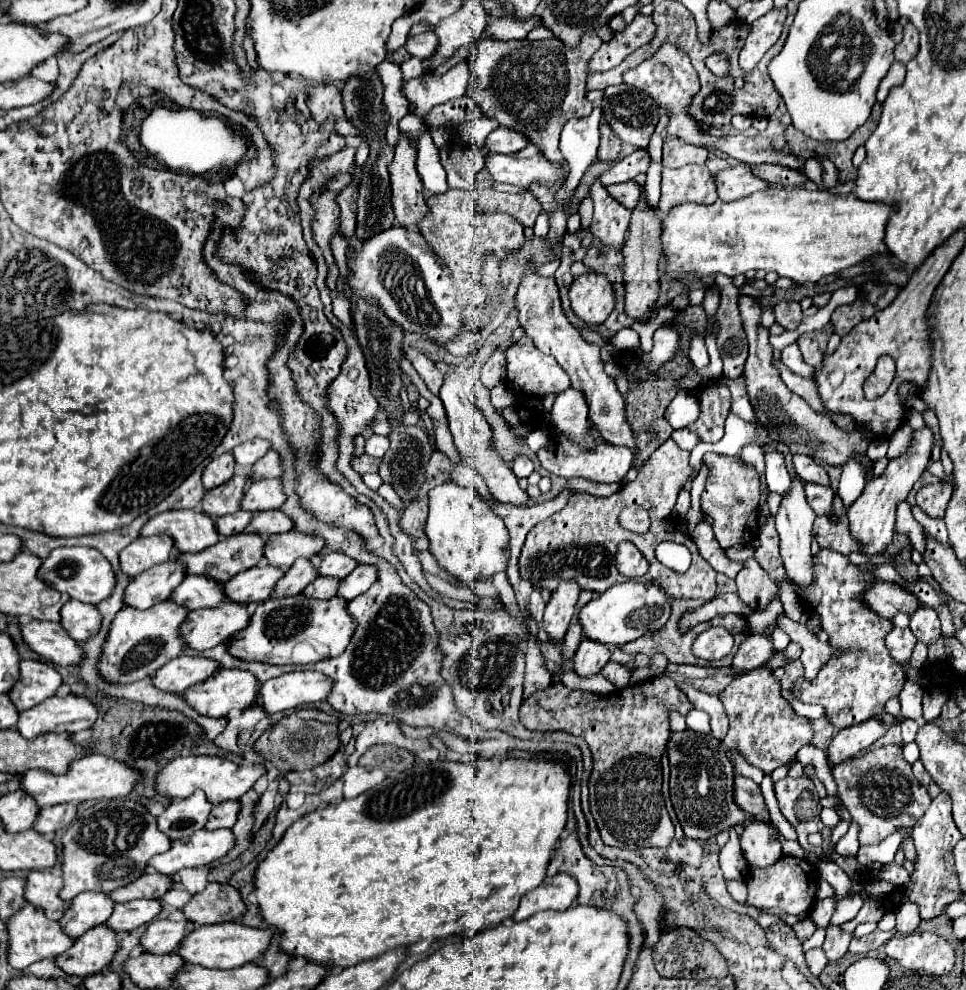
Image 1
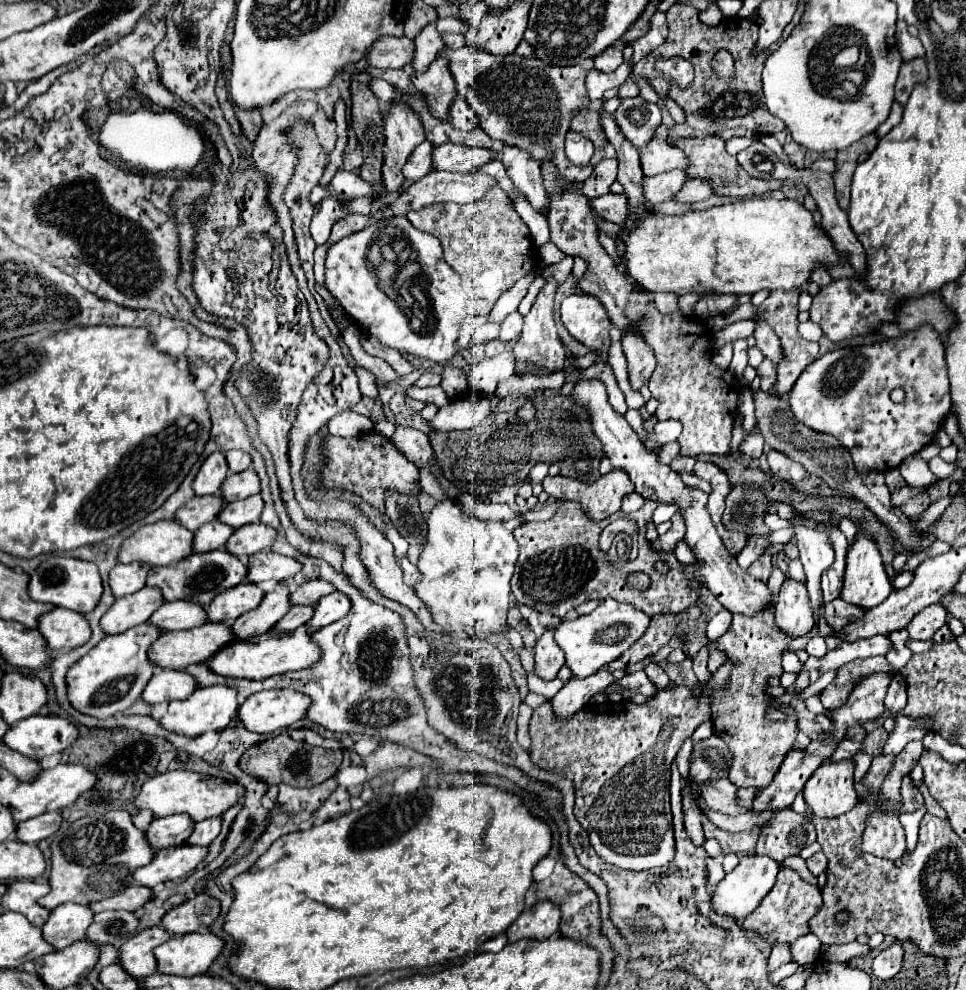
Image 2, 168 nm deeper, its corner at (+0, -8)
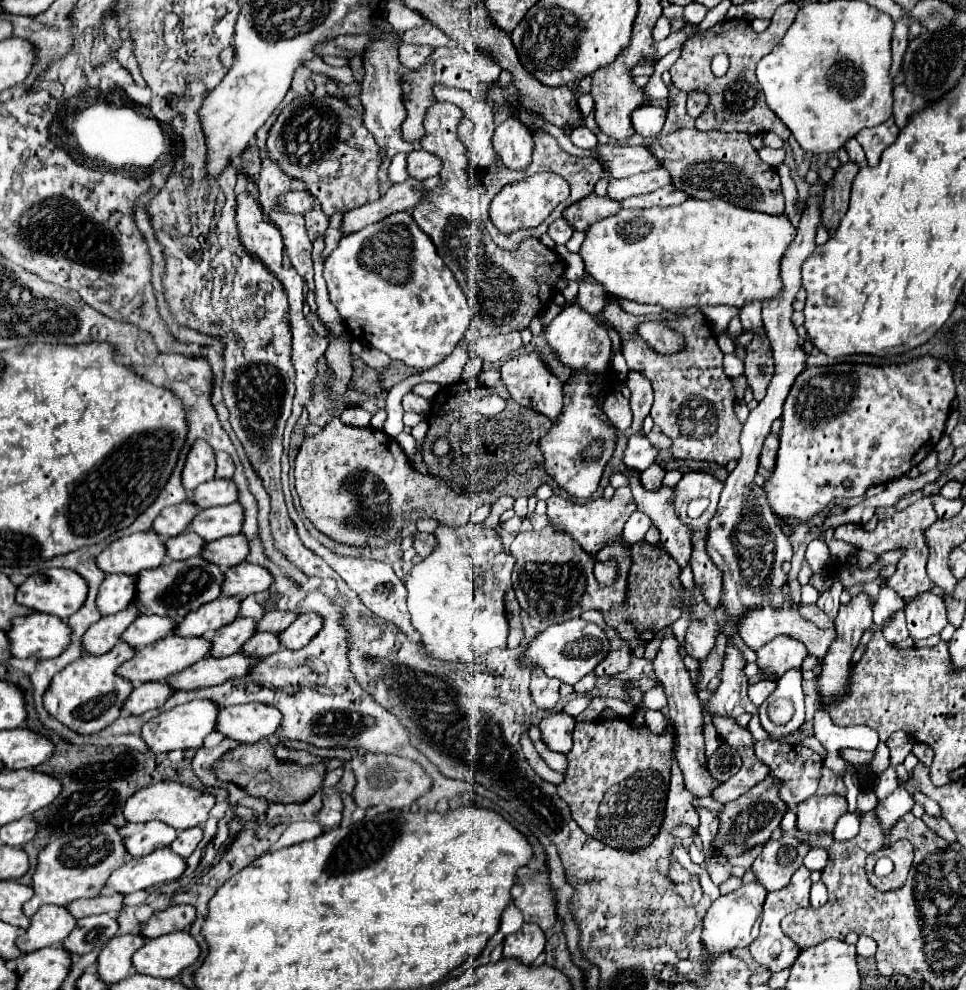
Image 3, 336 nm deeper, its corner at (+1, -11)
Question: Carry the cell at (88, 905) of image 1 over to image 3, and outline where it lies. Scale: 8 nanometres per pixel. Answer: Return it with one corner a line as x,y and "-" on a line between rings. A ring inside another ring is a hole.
42,906
32,916
26,934
18,938
18,948
28,954
46,946
60,946
74,928
76,918
64,906

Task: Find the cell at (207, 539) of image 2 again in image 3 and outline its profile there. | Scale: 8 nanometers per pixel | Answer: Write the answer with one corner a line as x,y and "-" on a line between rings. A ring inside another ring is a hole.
184,532
182,536
166,540
166,550
170,560
186,560
192,556
198,556
204,550
204,540
196,536
196,532

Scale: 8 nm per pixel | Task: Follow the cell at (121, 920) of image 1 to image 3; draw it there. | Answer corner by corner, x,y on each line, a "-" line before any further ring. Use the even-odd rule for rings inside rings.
98,914
78,920
78,926
62,944
72,954
86,954
106,946
118,932
118,920
110,914

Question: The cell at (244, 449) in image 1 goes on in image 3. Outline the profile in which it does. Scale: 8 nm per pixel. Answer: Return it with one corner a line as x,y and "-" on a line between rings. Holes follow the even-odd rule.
216,452
216,464
218,464
216,478
232,478
234,476
236,466
234,466
232,458
226,452

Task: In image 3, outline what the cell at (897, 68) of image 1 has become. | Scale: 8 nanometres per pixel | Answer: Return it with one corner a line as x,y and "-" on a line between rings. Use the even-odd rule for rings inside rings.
894,118
886,120
886,122
880,124
880,126
864,128
862,132
858,132
856,140
862,144
862,148
864,148
864,152
866,152
868,166
876,166
876,164
878,164
882,150
896,140
898,132
900,132
900,130
898,130

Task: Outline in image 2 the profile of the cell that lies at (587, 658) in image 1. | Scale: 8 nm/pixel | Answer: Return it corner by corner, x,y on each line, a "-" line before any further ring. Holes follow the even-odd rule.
599,669
595,675
585,677
585,679
577,679
573,677
553,699
553,713
557,715
557,719
569,719
573,717
579,709
583,709
583,705
589,703
589,699
607,689
611,683
615,681
615,677
607,671
607,669

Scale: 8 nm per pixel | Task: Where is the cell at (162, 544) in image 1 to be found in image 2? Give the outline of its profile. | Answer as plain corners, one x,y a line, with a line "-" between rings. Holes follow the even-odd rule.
119,563
111,569
109,573
109,587
113,591
113,597
119,599
119,597
125,597
125,595
131,595
139,589
145,587
145,579
147,579
147,573
149,573
149,565
143,565
143,563

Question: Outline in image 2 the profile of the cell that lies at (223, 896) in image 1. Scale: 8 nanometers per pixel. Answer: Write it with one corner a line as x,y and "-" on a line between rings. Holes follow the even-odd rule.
199,893
193,899
167,911
161,919
161,925
171,935
207,931
207,927
215,921
217,915
219,915
219,901

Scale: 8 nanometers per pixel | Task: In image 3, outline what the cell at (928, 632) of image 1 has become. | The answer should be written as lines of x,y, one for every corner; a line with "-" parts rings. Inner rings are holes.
924,592
914,600
910,600
904,612
906,612
910,638
914,642
930,638
932,634
940,634
942,628
948,624
944,600
930,592

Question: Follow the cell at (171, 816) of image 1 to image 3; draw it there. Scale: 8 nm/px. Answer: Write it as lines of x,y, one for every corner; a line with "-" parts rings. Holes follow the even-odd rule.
146,822
138,834
134,834
126,840
126,850
132,856
146,856
158,848
170,846
176,840
176,836
178,836
178,830
174,830
168,824

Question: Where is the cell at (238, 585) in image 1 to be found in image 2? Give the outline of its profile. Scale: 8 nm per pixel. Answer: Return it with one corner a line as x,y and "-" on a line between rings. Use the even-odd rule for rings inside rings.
243,581
243,585
227,589
227,593
219,593
219,597
215,597
215,601
205,607
207,621
233,623
239,615
259,607
263,595
265,593
255,583

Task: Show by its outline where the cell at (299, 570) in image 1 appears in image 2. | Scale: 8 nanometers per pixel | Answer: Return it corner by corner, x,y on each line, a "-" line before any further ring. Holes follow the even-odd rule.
277,583
275,591
267,593
257,609
235,619
235,623
231,625
235,639
245,641
245,639
267,633
291,609
289,595
291,595
289,589
283,583

